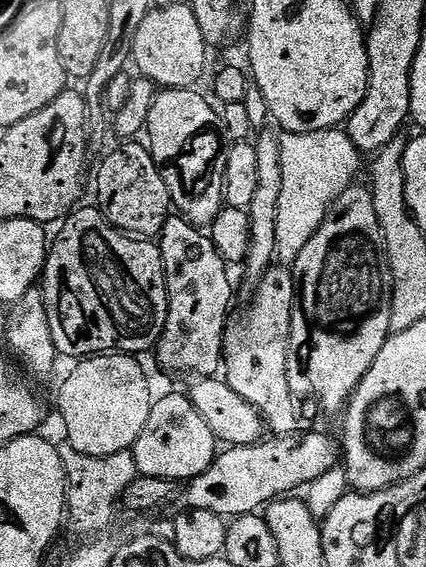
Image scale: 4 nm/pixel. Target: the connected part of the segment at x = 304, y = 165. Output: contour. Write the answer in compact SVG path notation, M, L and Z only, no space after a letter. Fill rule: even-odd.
M342 128L312 133L283 133L279 137L281 197L277 204L276 249L278 260L293 263L327 218L331 204L356 180L361 154Z

